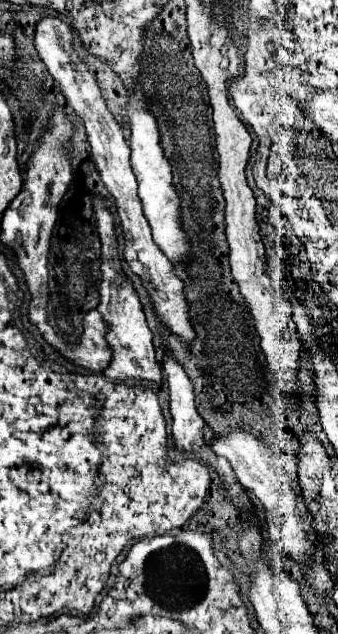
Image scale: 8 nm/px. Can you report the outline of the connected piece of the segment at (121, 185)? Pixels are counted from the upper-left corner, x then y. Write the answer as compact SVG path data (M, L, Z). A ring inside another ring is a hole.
M45 16L35 24L35 48L41 56L41 60L45 62L49 74L53 76L53 80L61 86L63 96L67 98L67 102L73 106L73 110L83 118L85 130L87 130L87 138L91 144L91 152L93 152L93 160L97 164L99 176L103 180L103 184L107 186L107 190L111 192L111 196L115 198L117 204L117 214L121 218L121 228L123 228L123 236L125 236L125 260L131 266L131 270L135 274L139 274L143 278L145 288L149 290L153 304L155 304L155 314L159 316L159 320L163 324L167 324L175 334L179 334L183 338L183 342L191 342L195 338L195 332L189 324L189 314L187 314L187 302L185 296L181 292L183 284L181 280L173 274L173 264L169 262L169 258L163 254L163 250L159 250L159 246L153 242L151 236L151 226L143 214L143 206L141 206L141 198L137 196L137 178L135 172L131 168L131 148L123 136L123 128L121 124L113 118L113 114L109 112L101 90L97 86L97 80L93 76L93 72L89 70L89 66L79 58L79 54L73 48L73 30L67 22L55 18L55 16Z

